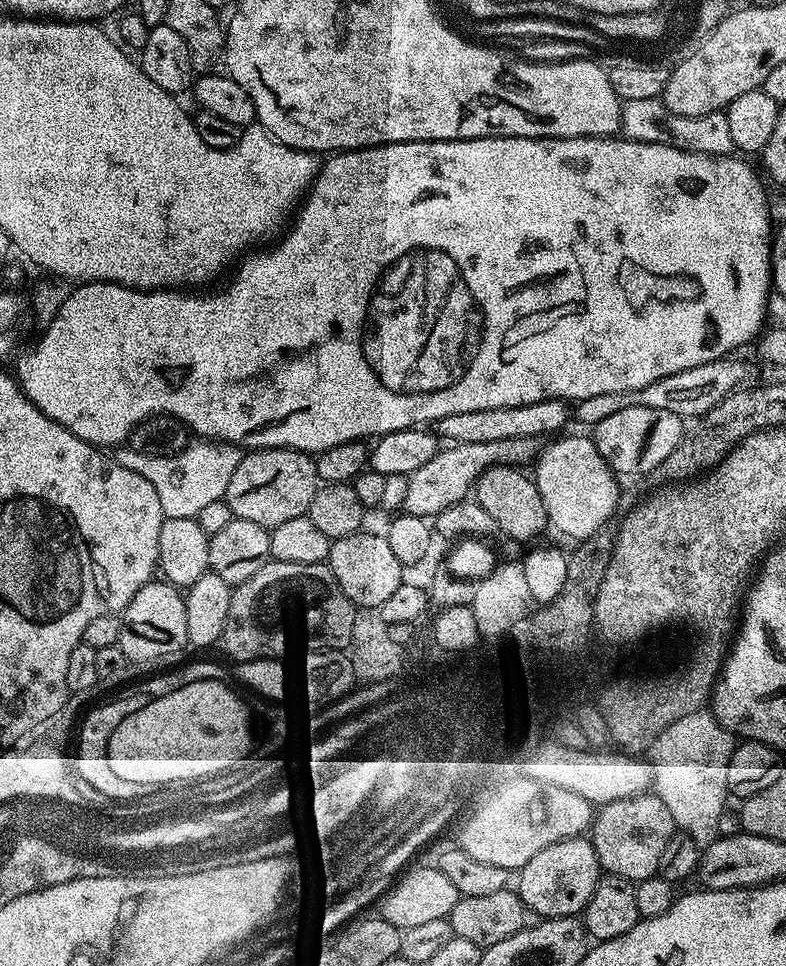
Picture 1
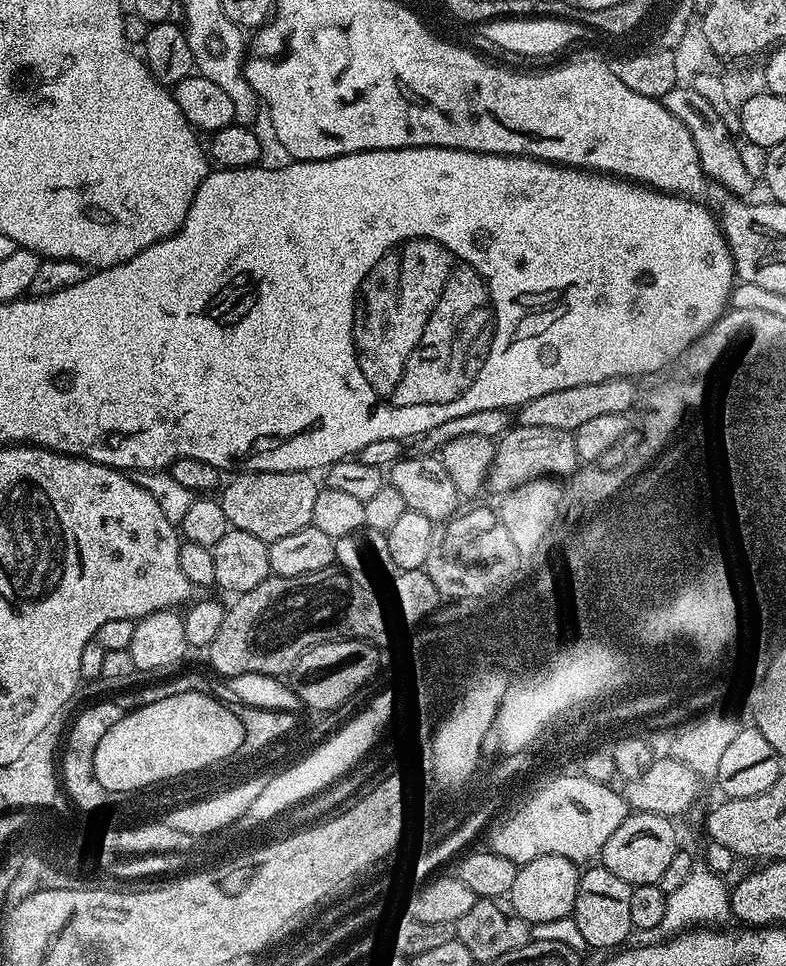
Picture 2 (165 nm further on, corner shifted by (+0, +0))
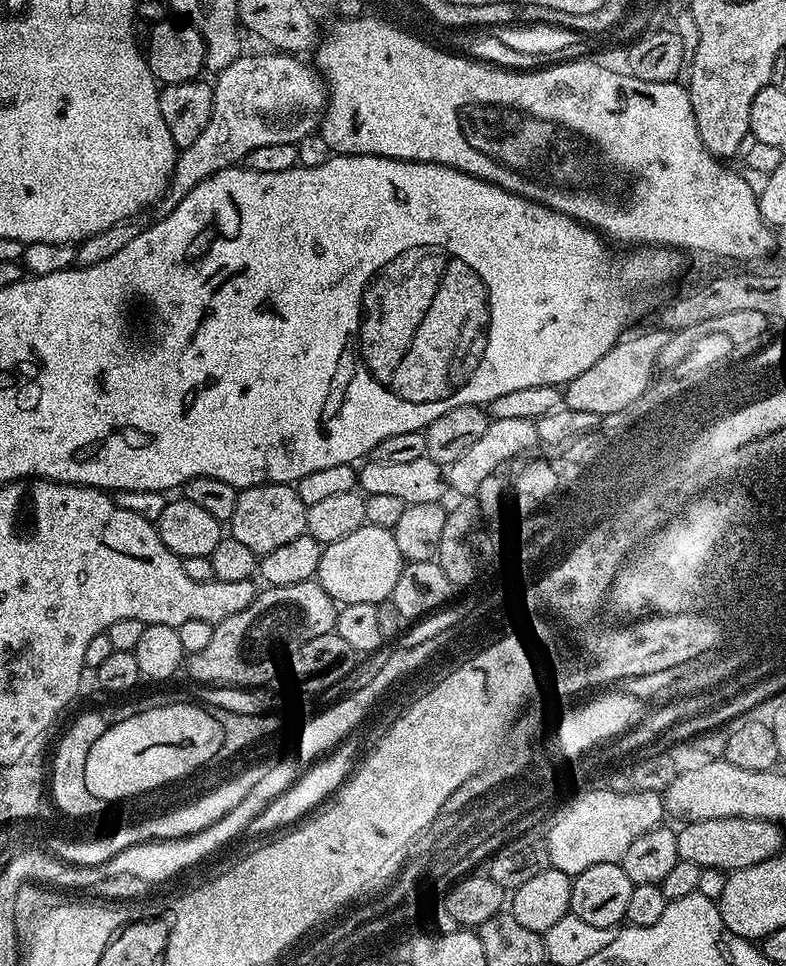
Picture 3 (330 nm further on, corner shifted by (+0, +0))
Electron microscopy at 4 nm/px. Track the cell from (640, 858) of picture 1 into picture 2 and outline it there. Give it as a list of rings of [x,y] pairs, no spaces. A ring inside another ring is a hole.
[[[633,811],[622,822],[622,826],[610,834],[606,846],[599,854],[599,863],[627,884],[659,884],[663,872],[669,868],[678,850],[676,828],[672,824],[675,823],[667,816]]]

